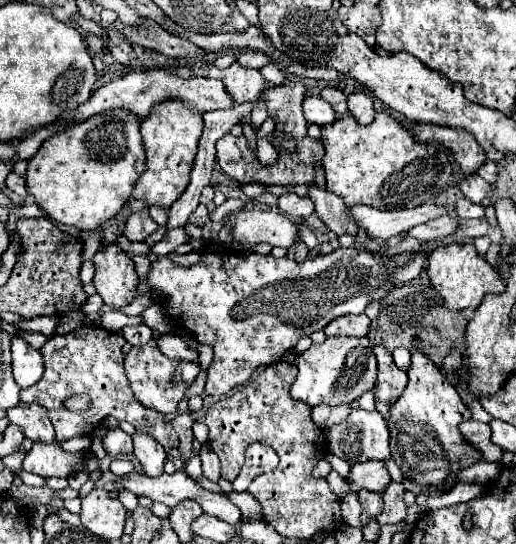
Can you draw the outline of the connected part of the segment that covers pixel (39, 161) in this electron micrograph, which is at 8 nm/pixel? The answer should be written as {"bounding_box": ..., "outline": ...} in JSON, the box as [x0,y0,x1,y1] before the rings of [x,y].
{"bounding_box":[26,110,144,230],"outline":[[[114,110],[88,118],[82,124],[68,128],[66,132],[48,138],[38,152],[28,160],[26,188],[28,194],[36,198],[36,204],[58,224],[74,226],[78,230],[96,230],[110,218],[114,218],[120,208],[128,202],[138,176],[144,172],[144,148],[138,132],[140,120],[134,114]]]}

